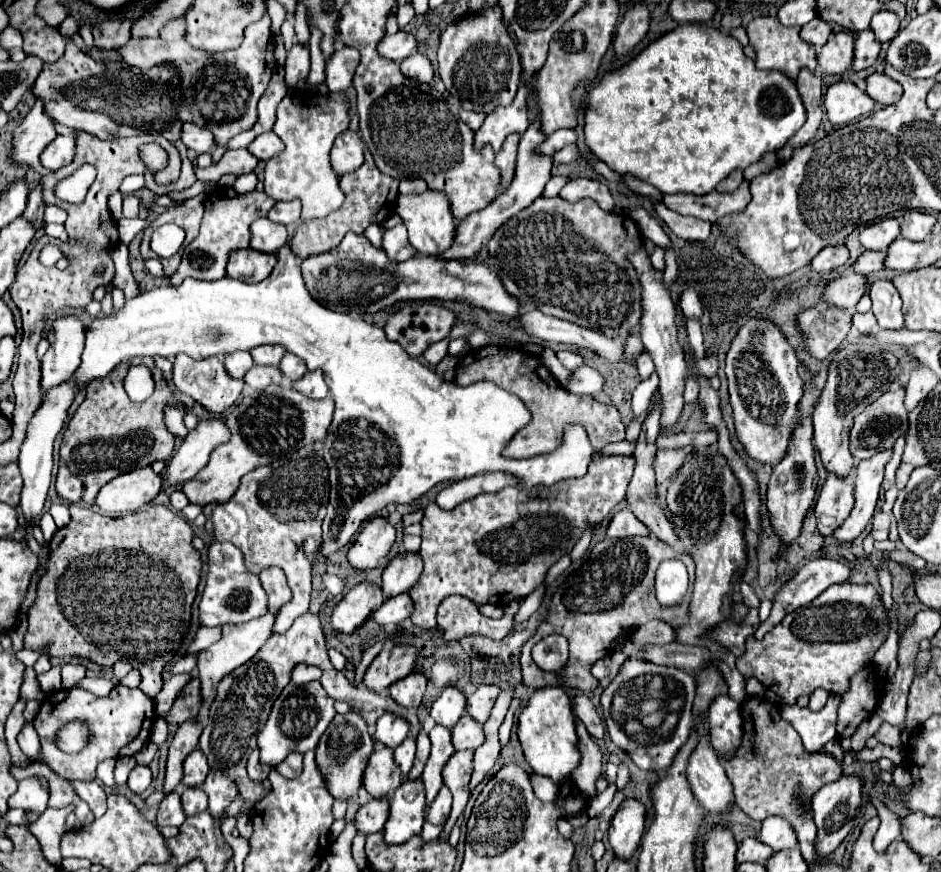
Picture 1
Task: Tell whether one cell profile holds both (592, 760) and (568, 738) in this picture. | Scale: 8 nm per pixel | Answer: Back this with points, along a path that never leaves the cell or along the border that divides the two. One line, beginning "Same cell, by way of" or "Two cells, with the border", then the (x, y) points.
Two cells, with the border (571, 781), (571, 776), (573, 775), (573, 772), (578, 768), (581, 759), (579, 750), (579, 737), (576, 729), (575, 718)

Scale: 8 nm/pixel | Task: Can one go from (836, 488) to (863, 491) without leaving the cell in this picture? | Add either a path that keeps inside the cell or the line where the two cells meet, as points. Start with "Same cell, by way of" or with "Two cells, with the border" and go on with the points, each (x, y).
Two cells, with the border (832, 536), (832, 533), (840, 525), (842, 525), (842, 523), (848, 518), (850, 511), (852, 511), (852, 507), (854, 506), (853, 484)

